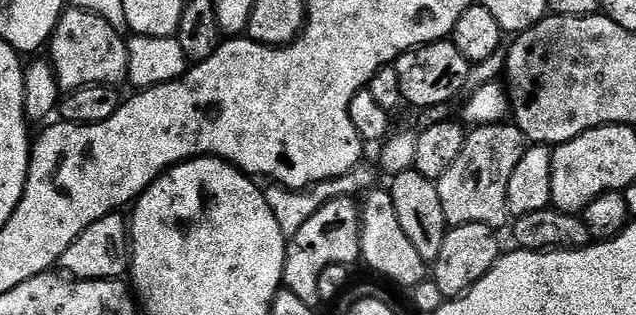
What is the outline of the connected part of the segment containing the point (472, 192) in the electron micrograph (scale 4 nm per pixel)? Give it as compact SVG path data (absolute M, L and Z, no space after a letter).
M512 122L482 124L466 135L463 154L451 165L451 170L436 181L439 199L443 202L446 225L485 224L488 228L501 230L510 223L507 206L507 185L511 173L519 166L527 147L525 136Z

